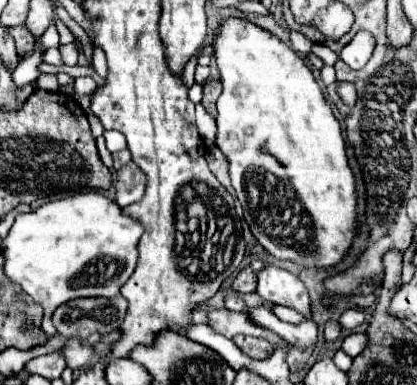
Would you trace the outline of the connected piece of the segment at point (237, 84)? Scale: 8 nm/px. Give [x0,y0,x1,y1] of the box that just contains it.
[211,18,355,268]

